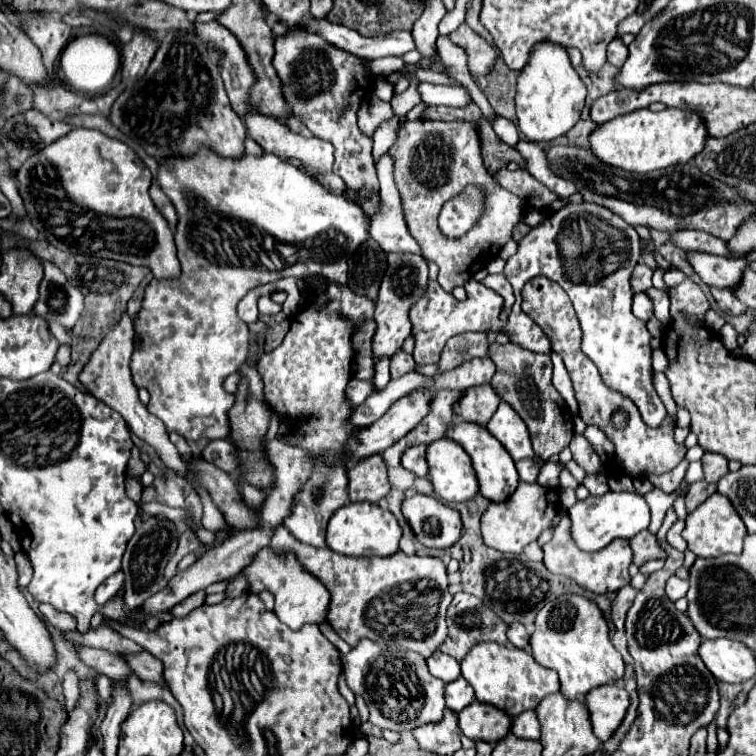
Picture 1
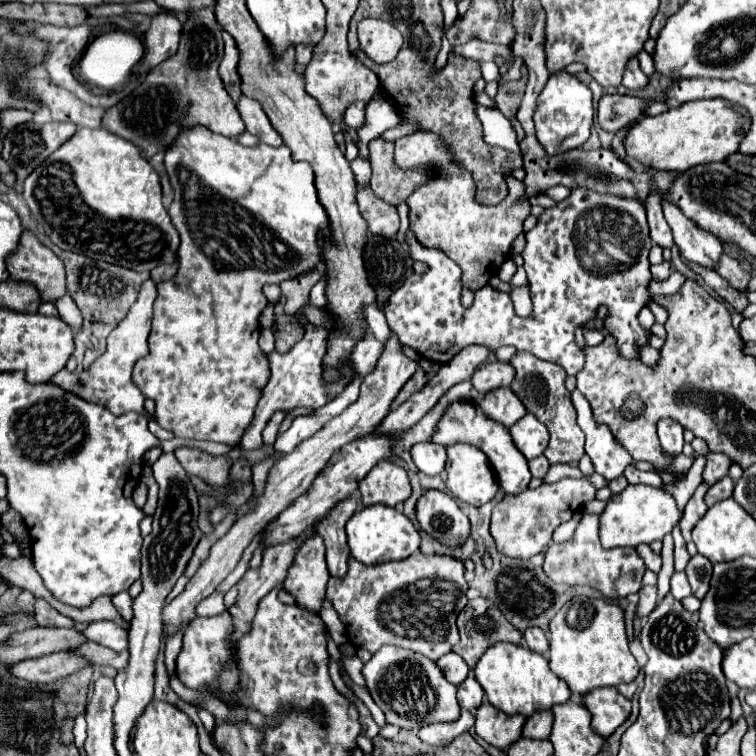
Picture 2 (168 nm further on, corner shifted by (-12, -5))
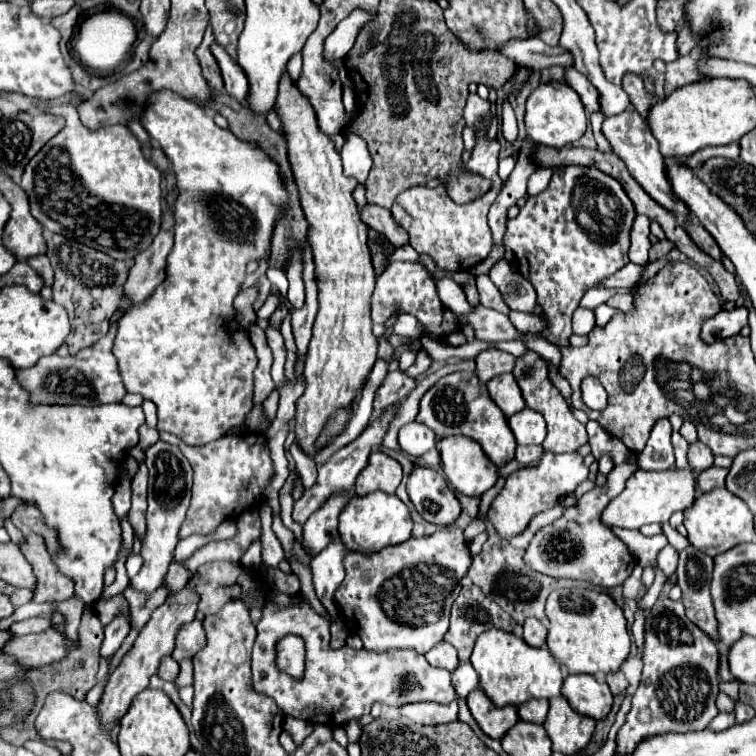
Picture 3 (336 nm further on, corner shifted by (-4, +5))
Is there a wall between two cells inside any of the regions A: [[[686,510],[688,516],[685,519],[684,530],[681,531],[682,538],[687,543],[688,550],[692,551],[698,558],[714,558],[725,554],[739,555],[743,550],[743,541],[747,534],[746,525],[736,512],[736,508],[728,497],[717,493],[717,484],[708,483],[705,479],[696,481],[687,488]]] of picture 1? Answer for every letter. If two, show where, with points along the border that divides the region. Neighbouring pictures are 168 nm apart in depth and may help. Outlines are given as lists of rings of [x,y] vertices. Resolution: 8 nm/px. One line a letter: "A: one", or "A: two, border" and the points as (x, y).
A: two, border (716, 493), (714, 492), (708, 496), (688, 513)

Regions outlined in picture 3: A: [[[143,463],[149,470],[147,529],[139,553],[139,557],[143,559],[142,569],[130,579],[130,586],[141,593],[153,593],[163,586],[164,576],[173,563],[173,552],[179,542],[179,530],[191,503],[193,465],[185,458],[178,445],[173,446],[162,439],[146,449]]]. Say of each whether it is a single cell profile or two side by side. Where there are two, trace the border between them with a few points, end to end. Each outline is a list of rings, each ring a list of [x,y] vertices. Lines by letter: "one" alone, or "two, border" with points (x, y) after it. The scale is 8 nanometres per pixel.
A: one

